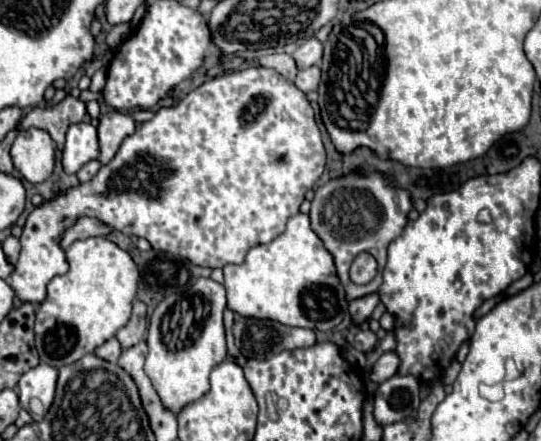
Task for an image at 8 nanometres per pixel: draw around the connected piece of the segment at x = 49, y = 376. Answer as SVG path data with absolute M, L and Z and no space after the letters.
M37 365L31 371L27 371L19 379L19 401L23 409L31 413L29 401L39 399L43 405L43 413L45 413L53 403L55 383L57 383L57 369L51 365Z

